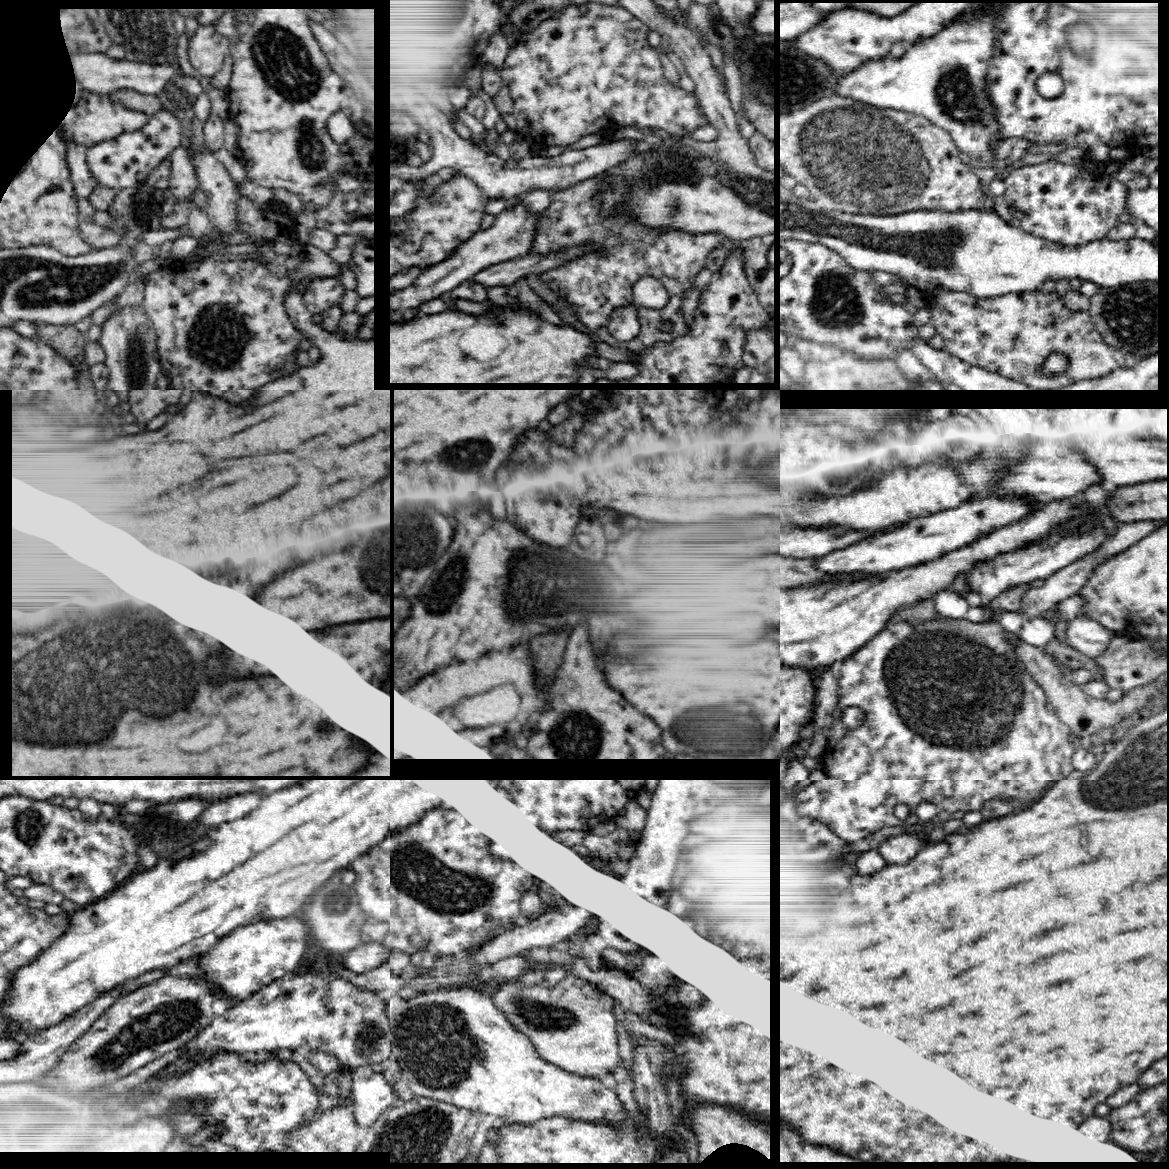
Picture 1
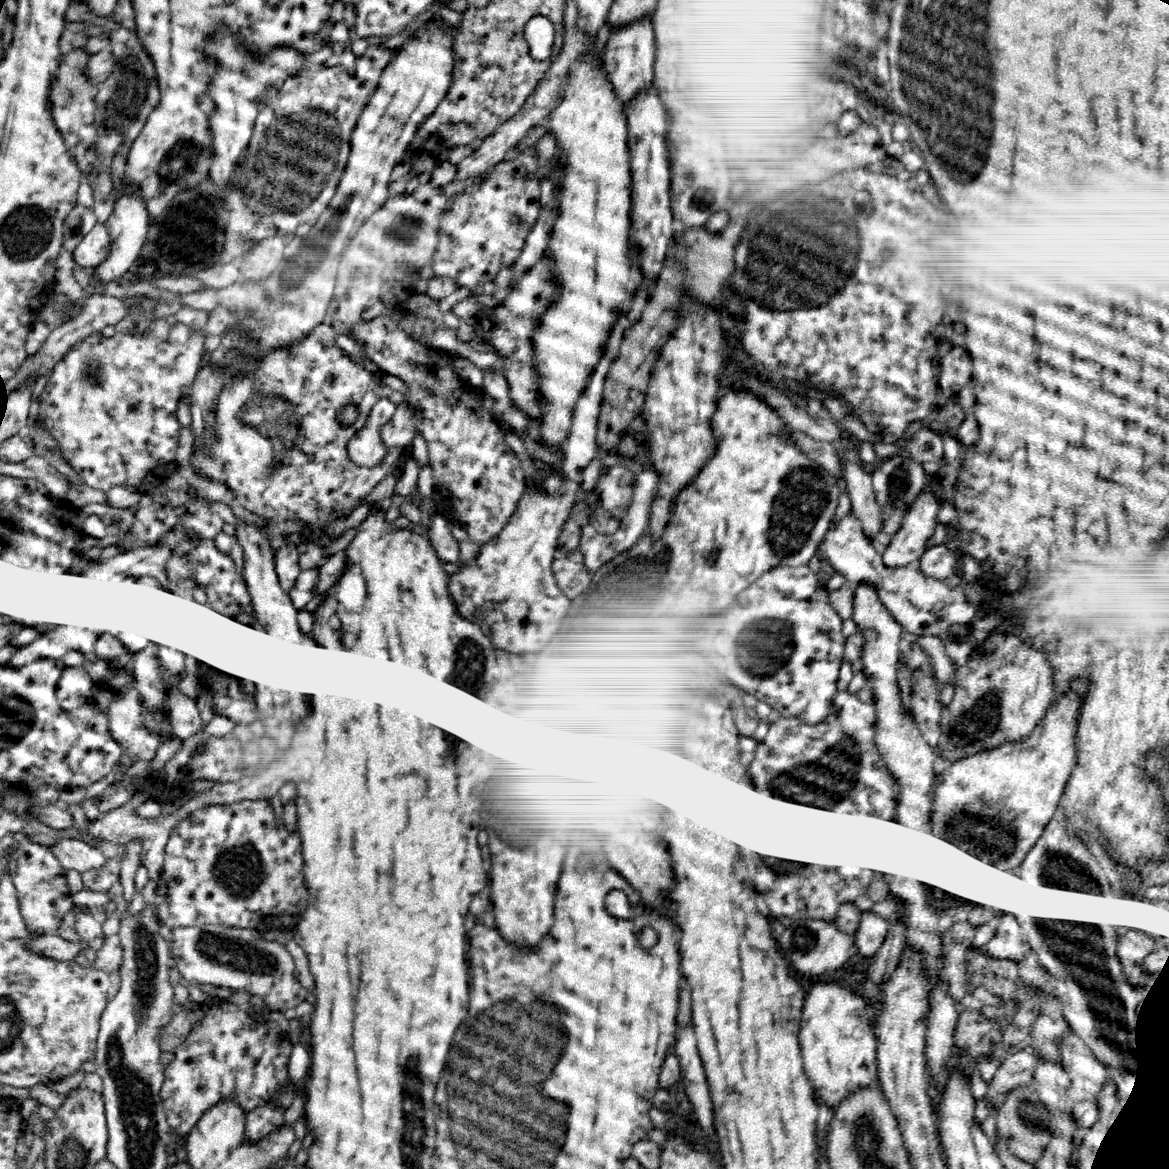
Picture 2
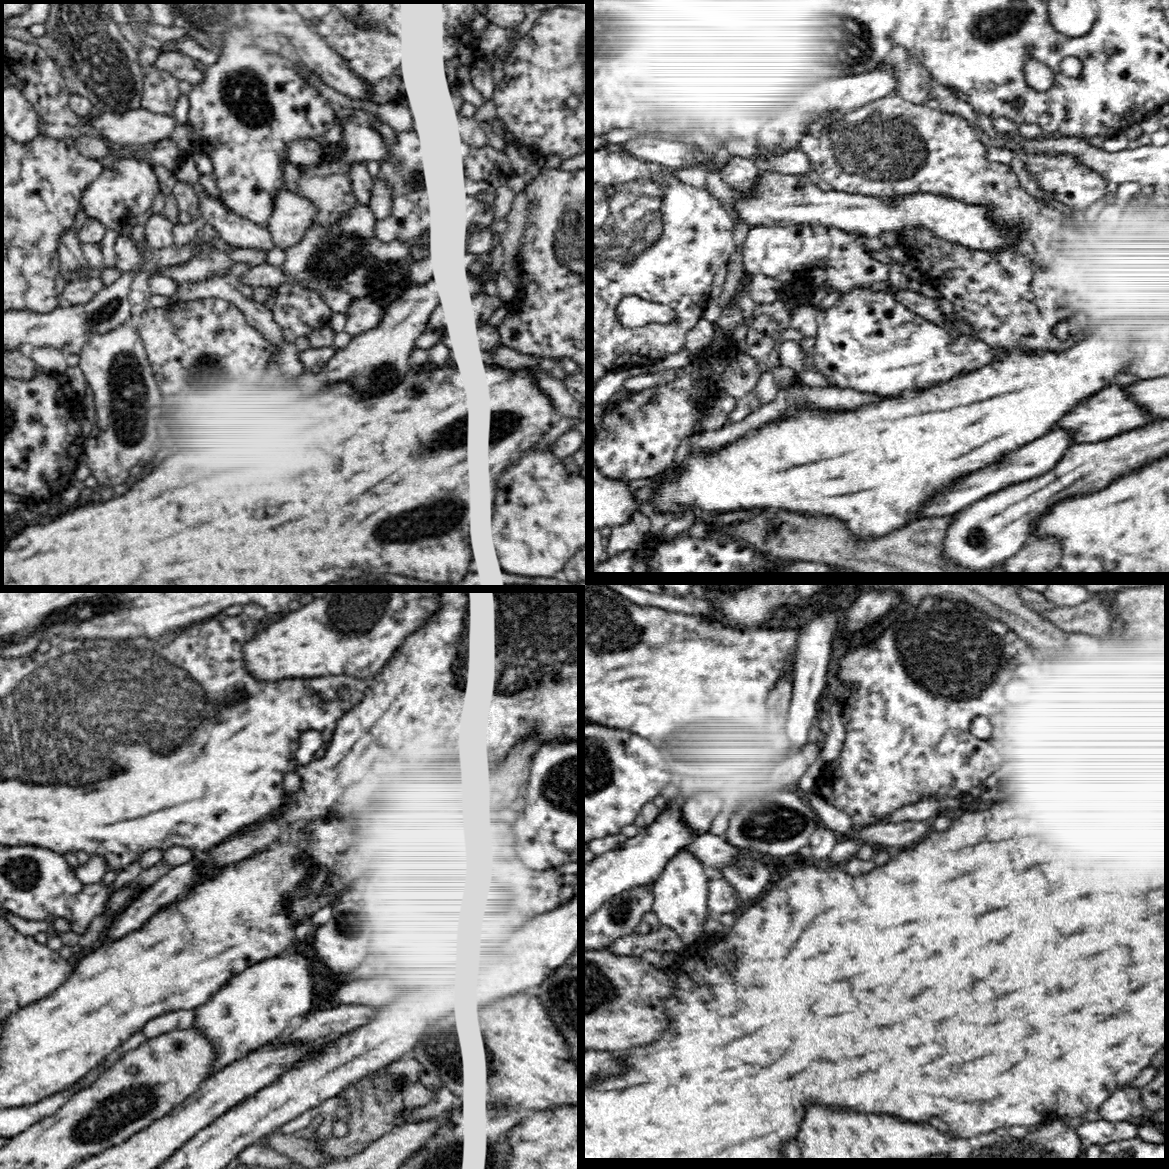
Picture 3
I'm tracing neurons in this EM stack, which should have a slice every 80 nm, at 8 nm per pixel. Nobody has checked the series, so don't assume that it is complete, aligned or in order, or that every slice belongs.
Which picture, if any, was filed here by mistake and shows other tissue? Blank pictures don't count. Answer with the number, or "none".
none

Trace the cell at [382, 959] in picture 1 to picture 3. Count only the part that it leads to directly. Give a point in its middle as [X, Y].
[380, 991]

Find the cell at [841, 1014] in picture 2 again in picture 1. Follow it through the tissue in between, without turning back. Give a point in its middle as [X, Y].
[256, 955]

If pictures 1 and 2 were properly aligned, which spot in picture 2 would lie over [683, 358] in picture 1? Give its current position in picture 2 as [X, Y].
[420, 402]

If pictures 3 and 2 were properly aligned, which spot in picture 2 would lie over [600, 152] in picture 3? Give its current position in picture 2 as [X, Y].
[197, 421]

